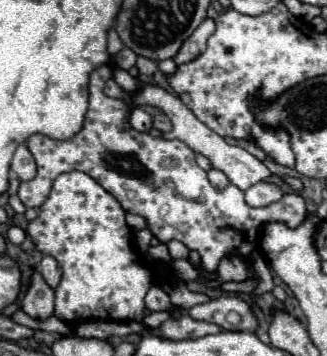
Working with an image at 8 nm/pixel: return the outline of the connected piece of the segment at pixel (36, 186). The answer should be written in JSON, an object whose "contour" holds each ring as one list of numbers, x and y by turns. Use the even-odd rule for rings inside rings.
{"contour":[[107,64,91,74,89,112,79,134,63,142,41,134,33,134,27,140,27,148,37,162,37,176,21,182,17,192,27,208,37,208,47,200,51,184,59,174,71,170,85,172,113,194,125,212,143,216,155,238,161,242,179,240,189,250,197,250,205,272,215,272,227,254,249,258,257,248,259,228,269,222,281,222,289,228,303,224,307,208,301,194,289,192,275,204,251,208,237,186,229,184,225,190,215,190,207,180,207,172,195,164,195,152,185,142,153,138,131,130,127,104,103,94,103,86,111,76,113,70]]}

